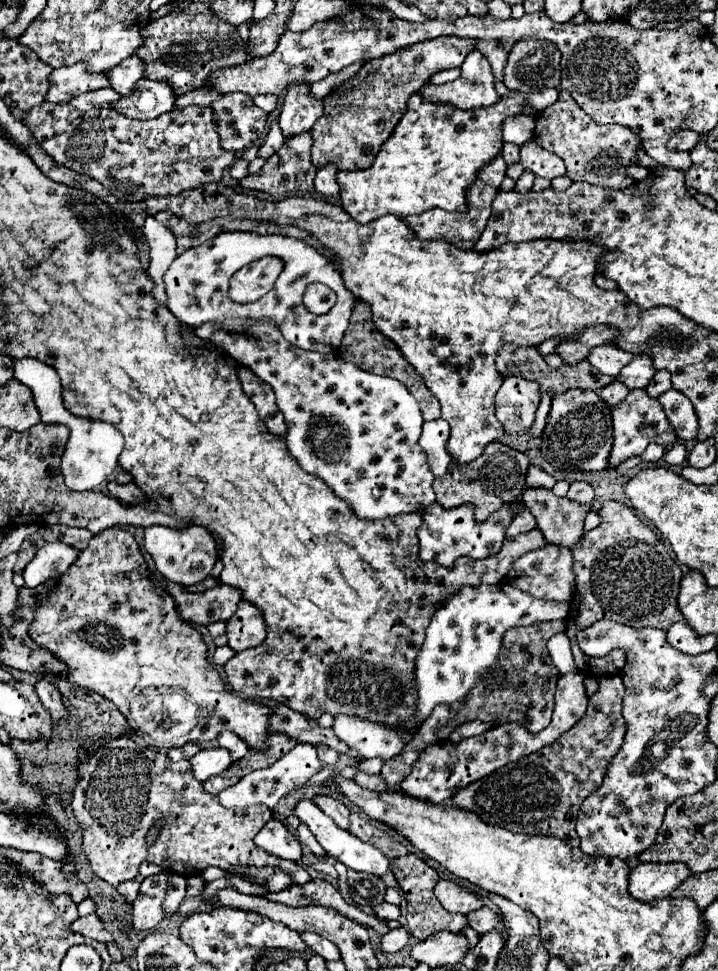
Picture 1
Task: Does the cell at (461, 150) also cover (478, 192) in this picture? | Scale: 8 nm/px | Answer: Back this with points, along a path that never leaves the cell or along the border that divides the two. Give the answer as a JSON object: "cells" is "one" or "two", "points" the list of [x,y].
{"cells":"two","points":[[404,219],[408,216],[420,215],[433,209],[464,212],[465,209],[468,209],[465,189],[473,184],[479,169],[501,153]]}

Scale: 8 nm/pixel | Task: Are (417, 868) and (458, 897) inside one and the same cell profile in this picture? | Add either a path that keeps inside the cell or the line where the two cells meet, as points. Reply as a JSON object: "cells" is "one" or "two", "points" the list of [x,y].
{"cells":"two","points":[[440,879],[434,888],[434,894],[440,901],[440,904],[452,914],[467,916]]}

